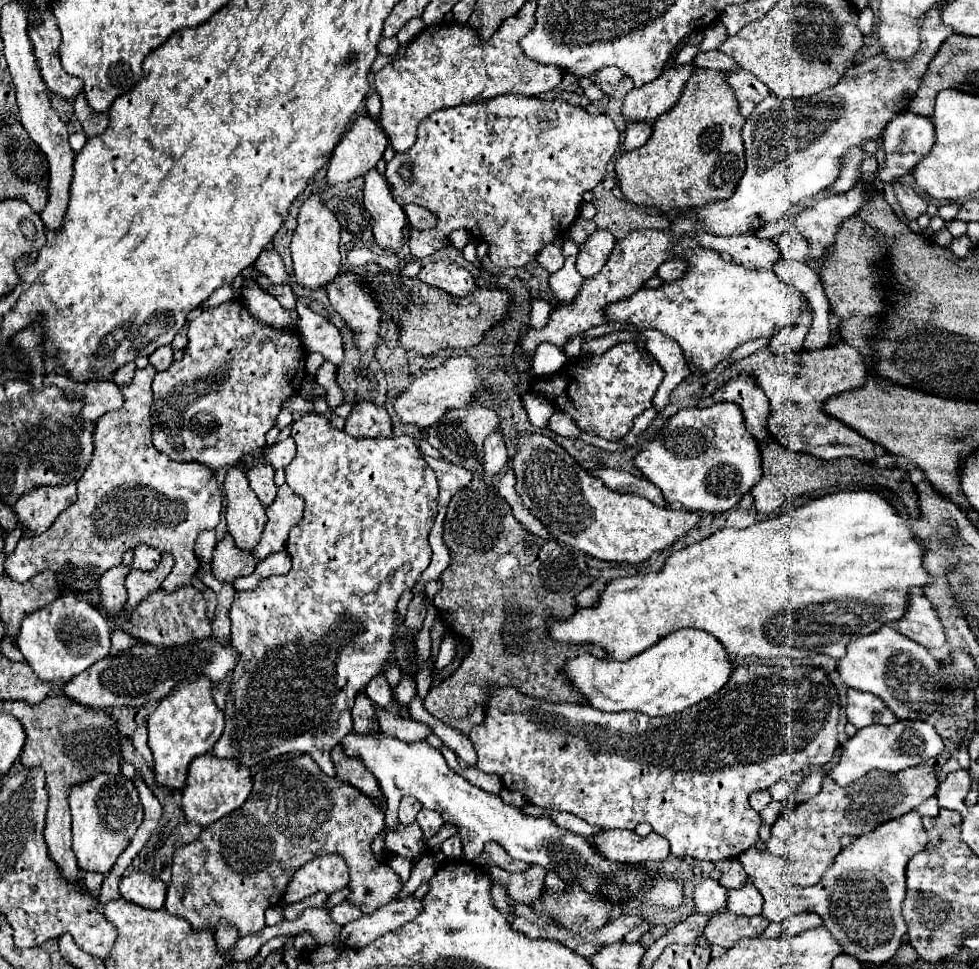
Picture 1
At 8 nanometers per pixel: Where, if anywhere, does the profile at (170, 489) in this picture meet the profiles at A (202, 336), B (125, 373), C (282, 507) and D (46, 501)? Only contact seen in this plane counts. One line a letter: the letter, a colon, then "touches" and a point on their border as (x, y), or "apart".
A: touches (156, 447)
B: touches (130, 381)
C: apart
D: touches (56, 516)

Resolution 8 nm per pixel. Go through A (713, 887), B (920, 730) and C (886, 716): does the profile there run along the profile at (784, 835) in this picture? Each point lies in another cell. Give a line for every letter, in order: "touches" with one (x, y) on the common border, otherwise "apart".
A: apart
B: touches (859, 778)
C: apart

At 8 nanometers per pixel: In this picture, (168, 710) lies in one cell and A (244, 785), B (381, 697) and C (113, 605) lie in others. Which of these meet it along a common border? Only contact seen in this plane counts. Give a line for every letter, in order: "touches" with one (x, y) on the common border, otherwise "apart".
A: touches (190, 763)
B: apart
C: apart

